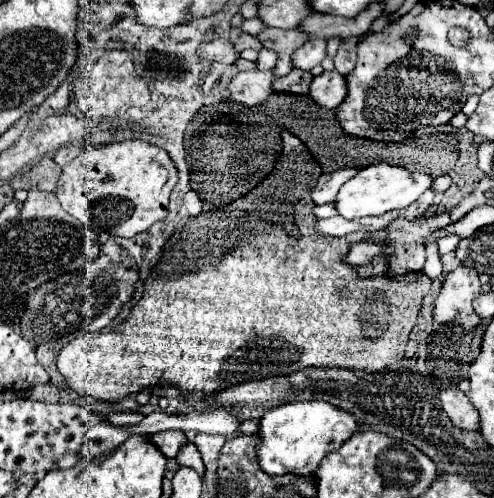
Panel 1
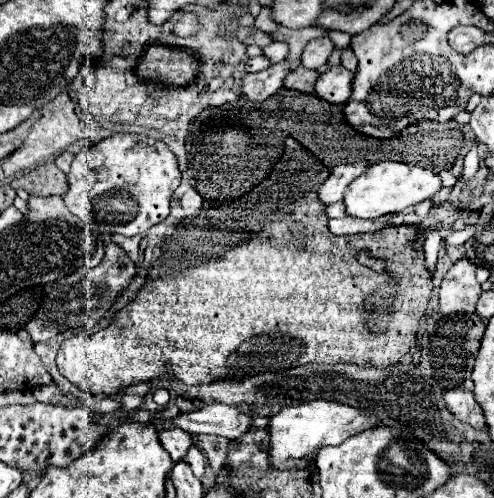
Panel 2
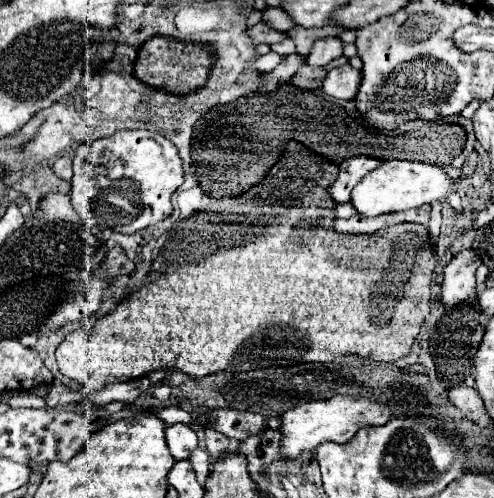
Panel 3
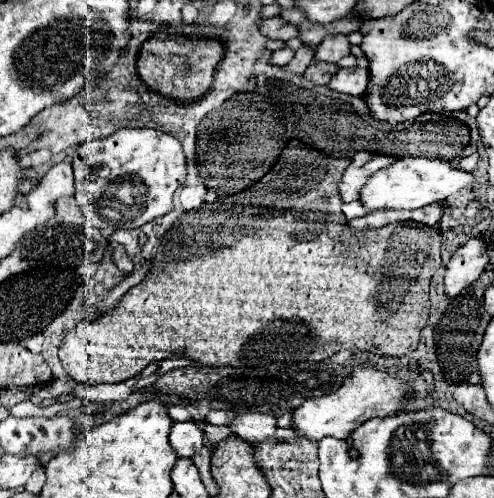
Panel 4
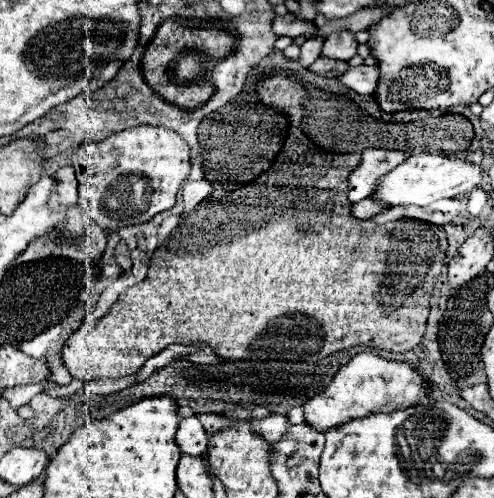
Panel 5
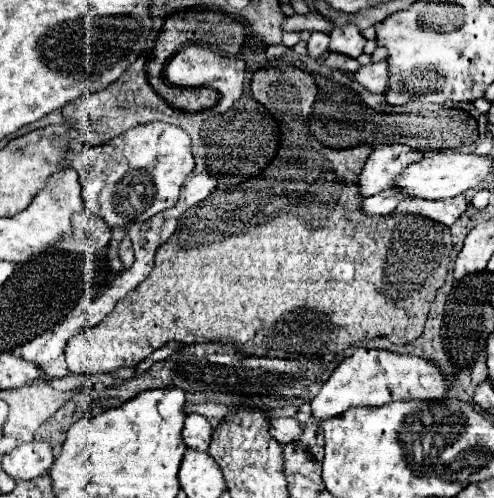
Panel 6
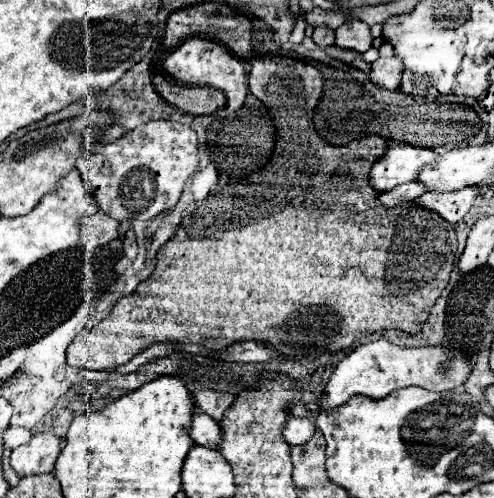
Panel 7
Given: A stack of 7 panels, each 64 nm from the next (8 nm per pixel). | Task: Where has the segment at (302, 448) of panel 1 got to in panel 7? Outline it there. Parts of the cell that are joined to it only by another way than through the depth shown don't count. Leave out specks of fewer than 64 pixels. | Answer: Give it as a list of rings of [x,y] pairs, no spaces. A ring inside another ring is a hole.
[[[386,338],[374,340],[354,348],[330,376],[320,402],[320,410],[332,410],[344,406],[352,396],[368,396],[372,400],[382,400],[392,392],[408,386],[418,386],[434,392],[448,392],[464,384],[470,374],[468,358],[454,348],[400,348],[390,344]]]

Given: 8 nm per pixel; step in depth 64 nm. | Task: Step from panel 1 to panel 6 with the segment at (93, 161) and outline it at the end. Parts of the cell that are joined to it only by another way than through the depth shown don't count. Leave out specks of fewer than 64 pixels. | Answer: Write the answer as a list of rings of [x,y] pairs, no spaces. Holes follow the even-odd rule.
[[[148,122],[104,144],[84,146],[72,160],[72,166],[80,176],[86,210],[104,218],[104,222],[114,228],[126,226],[128,222],[146,222],[154,214],[172,208],[182,182],[194,170],[194,158],[190,136],[182,128],[164,122]]]

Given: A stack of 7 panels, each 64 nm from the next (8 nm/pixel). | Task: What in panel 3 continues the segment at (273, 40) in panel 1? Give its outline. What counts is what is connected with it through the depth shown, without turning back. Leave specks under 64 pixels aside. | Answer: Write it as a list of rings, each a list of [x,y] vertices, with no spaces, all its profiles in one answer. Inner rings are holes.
[[[300,26],[290,28],[286,34],[288,34],[288,38],[294,40],[294,44],[296,44],[296,54],[300,54],[300,56],[306,56],[306,54],[310,52],[312,42],[314,42],[316,38],[324,38],[324,36],[326,36],[324,28],[308,28],[308,30],[306,30],[306,28],[300,28]]]

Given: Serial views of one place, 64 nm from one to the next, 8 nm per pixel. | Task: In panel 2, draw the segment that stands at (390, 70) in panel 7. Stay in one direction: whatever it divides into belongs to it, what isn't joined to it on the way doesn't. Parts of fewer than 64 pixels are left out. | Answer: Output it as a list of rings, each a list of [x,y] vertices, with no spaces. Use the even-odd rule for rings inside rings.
[[[334,66],[316,80],[316,96],[330,104],[344,104],[352,92],[352,72],[342,66]]]

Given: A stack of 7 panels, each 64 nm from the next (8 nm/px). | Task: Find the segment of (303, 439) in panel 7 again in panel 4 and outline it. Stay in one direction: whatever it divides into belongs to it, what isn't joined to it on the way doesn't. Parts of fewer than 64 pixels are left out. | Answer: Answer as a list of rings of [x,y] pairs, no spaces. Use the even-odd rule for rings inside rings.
[[[260,412],[236,414],[228,426],[232,428],[234,436],[246,442],[266,440],[276,434],[276,418],[270,414],[260,414]]]

